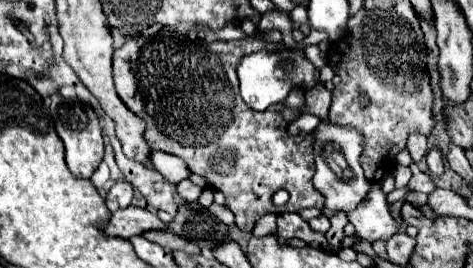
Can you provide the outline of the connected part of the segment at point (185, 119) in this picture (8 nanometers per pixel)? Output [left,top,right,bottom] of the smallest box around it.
[114,31,324,231]

